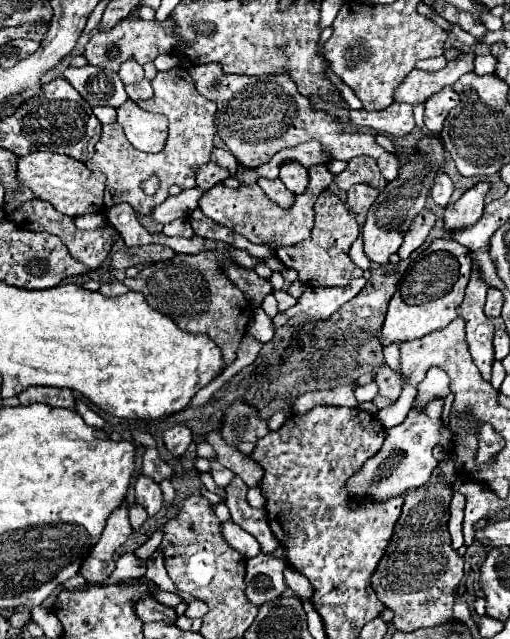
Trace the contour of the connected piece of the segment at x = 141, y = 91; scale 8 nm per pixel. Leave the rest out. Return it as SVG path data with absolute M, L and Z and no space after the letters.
M147 78L141 80L141 82L135 84L135 86L127 86L125 90L127 90L129 98L135 100L135 102L141 102L141 100L149 100L149 98L153 98L153 88L151 88L151 82L149 82Z

